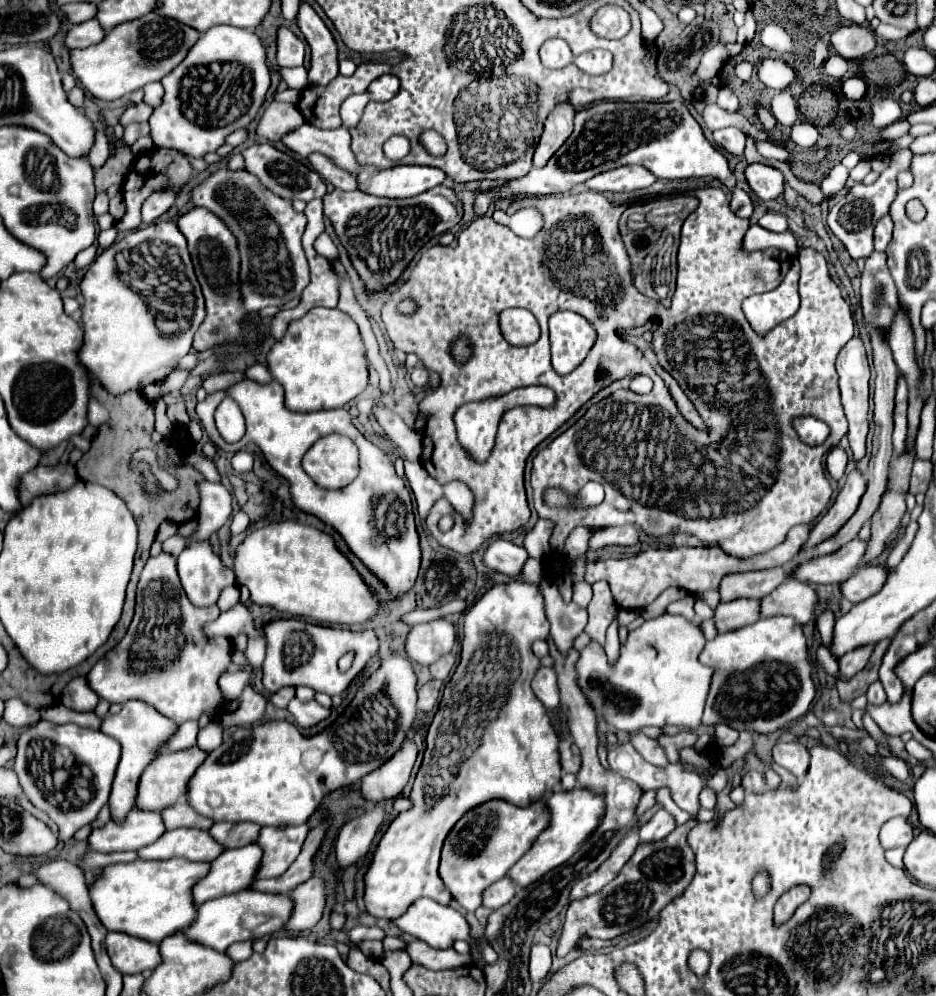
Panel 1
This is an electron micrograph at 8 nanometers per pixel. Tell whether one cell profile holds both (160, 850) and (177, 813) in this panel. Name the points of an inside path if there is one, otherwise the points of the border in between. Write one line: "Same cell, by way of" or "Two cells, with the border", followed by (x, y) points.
Two cells, with the border (165, 831), (175, 830), (176, 828), (183, 827), (197, 828), (198, 830), (208, 831)

